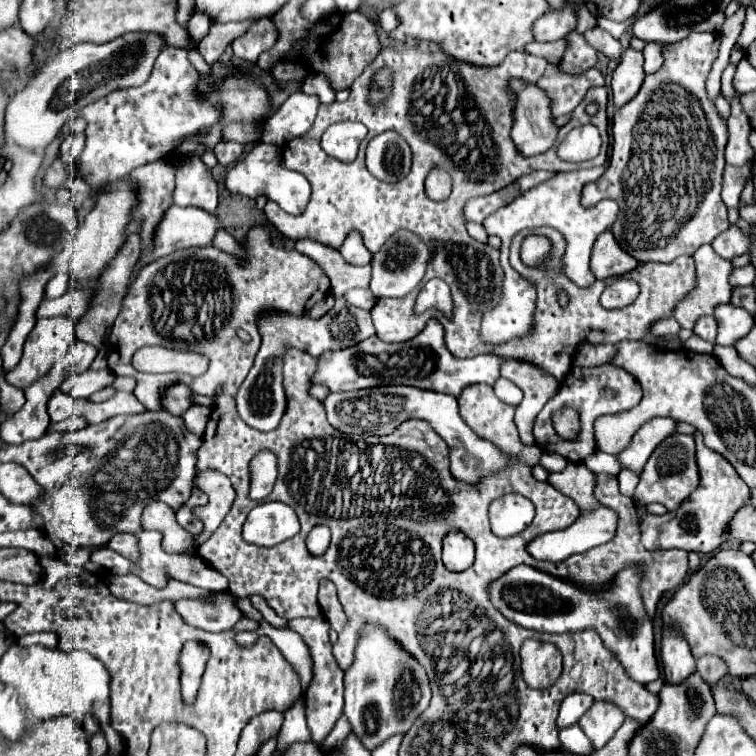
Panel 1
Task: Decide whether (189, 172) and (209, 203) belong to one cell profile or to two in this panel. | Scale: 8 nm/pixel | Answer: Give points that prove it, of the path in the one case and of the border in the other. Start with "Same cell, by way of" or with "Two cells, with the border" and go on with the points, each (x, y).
Same cell, by way of (199, 188)

